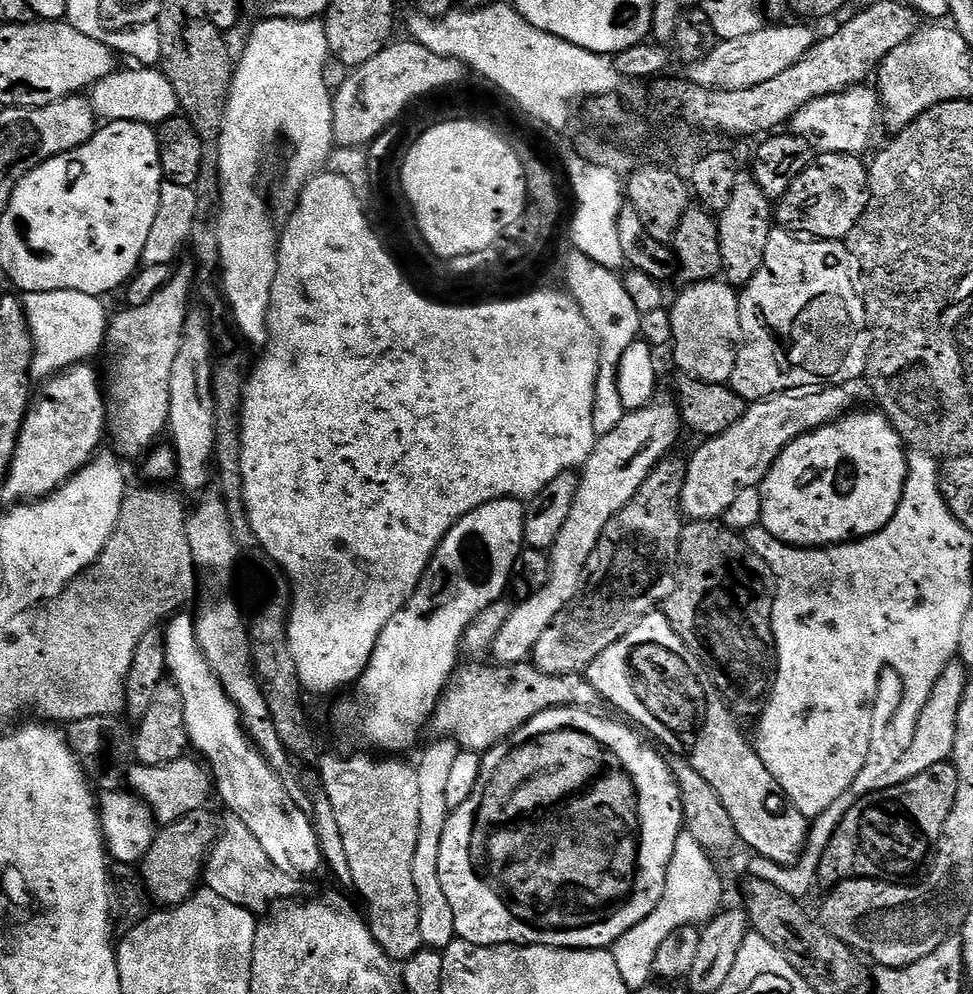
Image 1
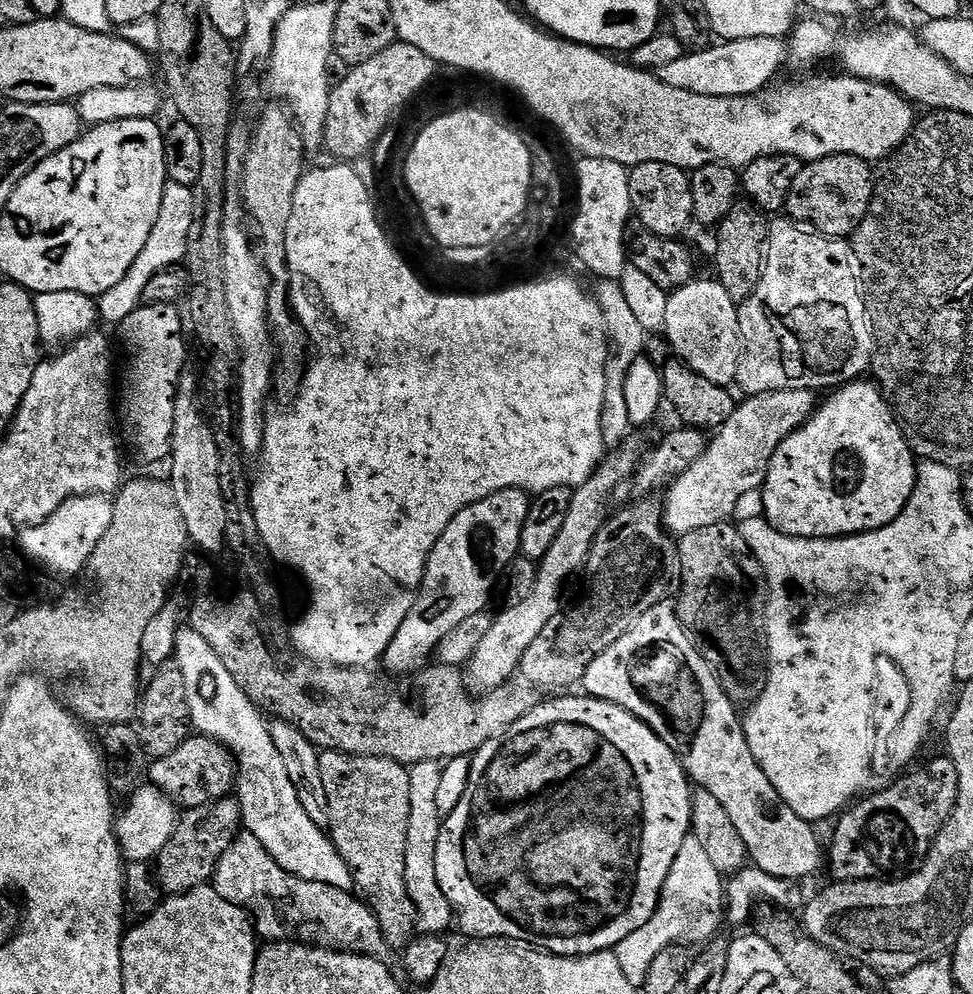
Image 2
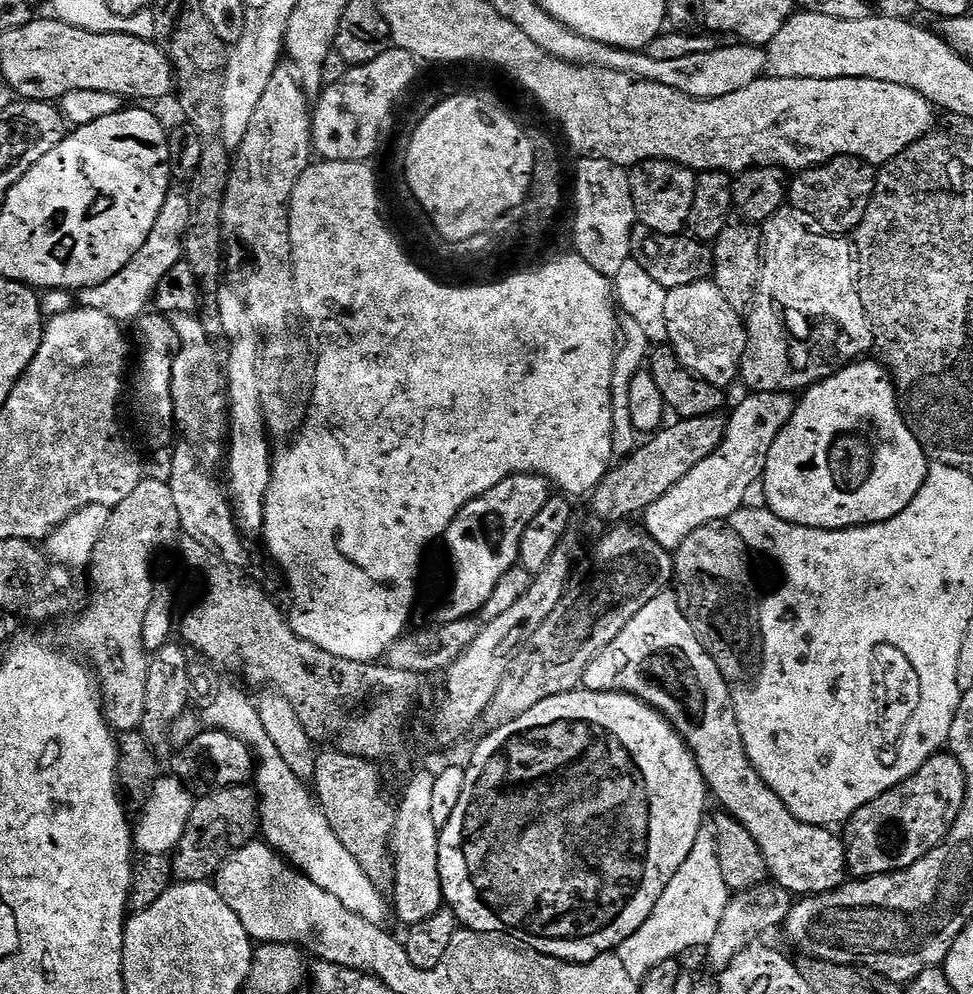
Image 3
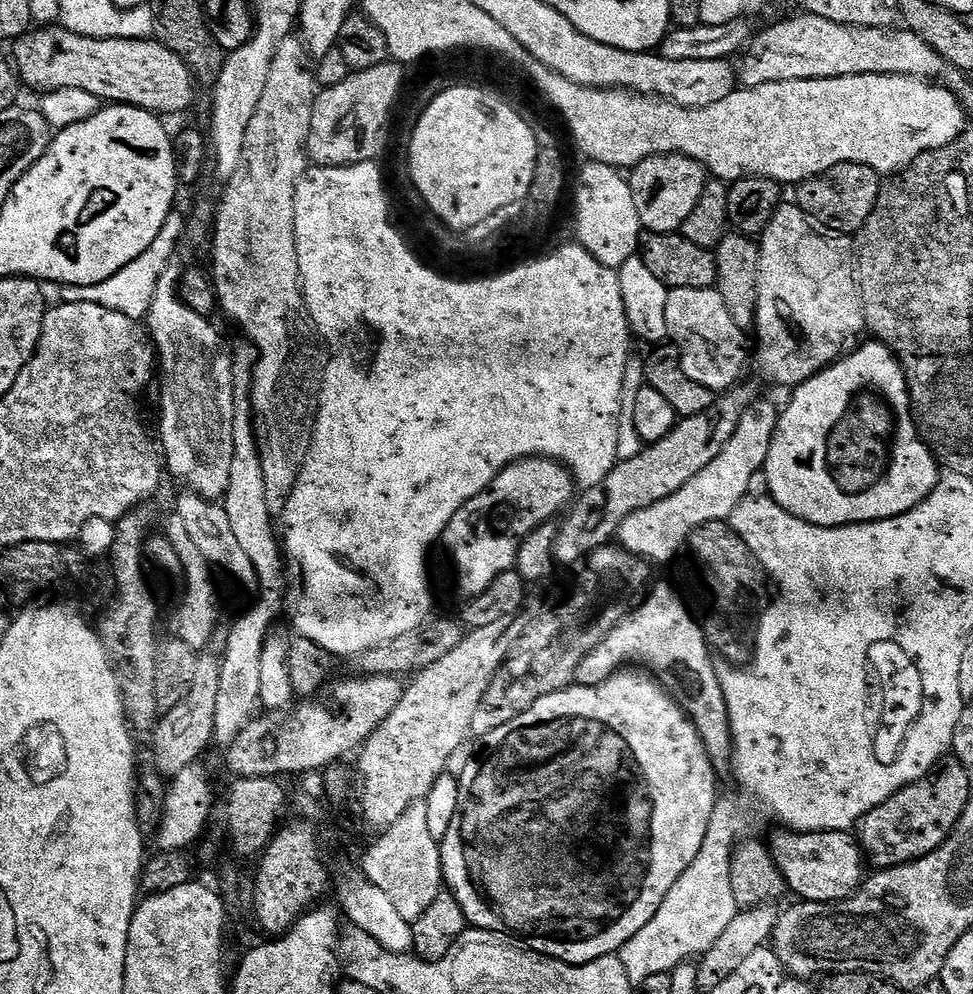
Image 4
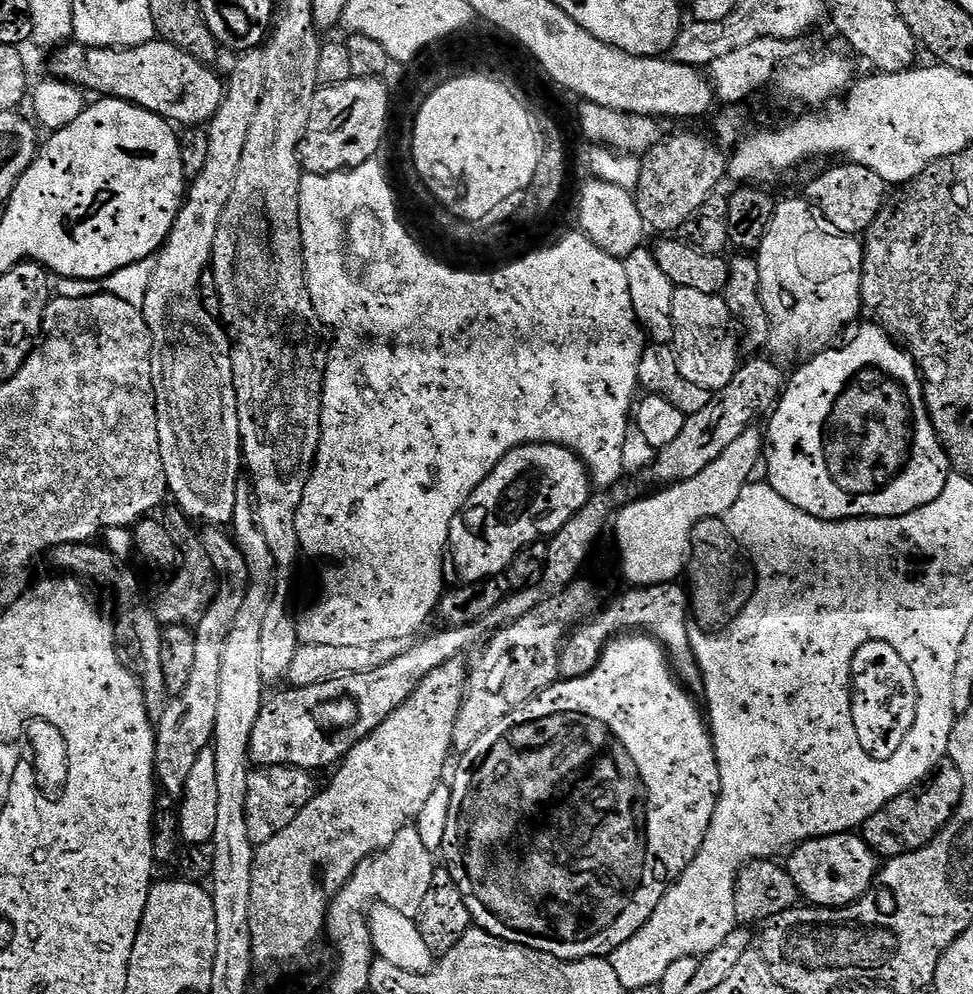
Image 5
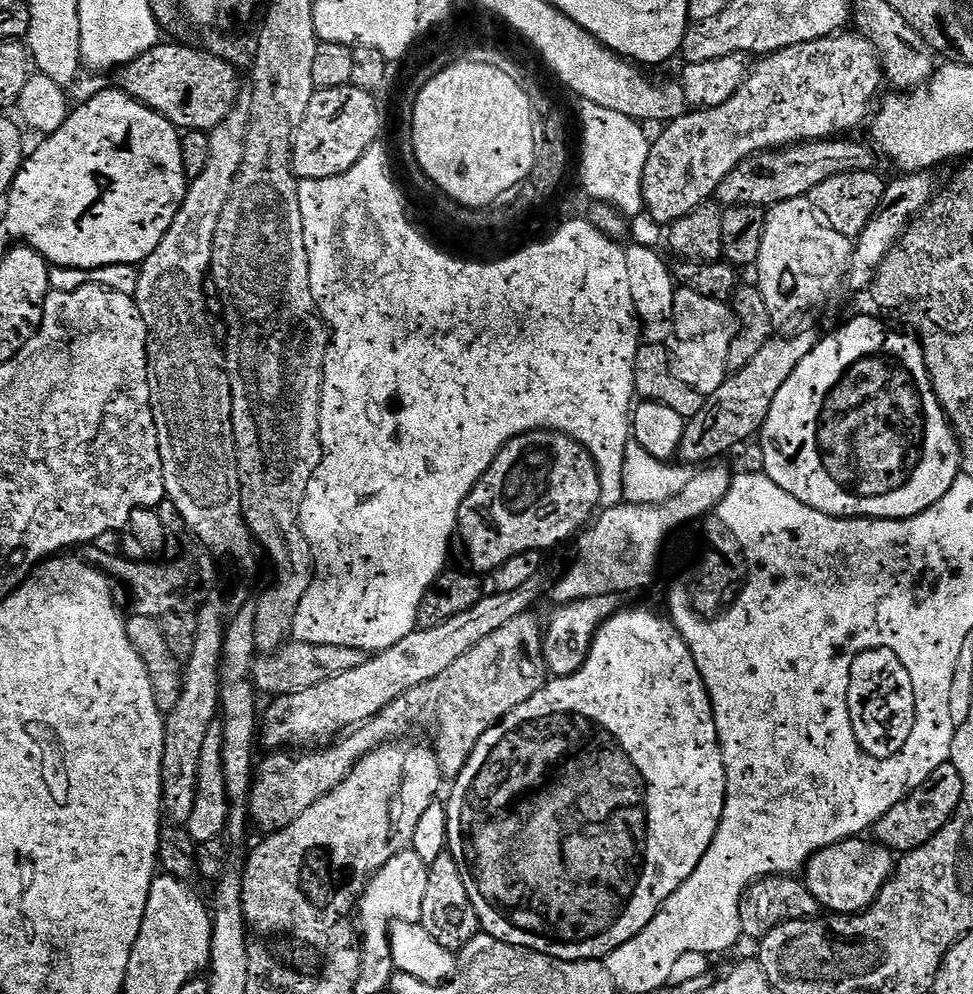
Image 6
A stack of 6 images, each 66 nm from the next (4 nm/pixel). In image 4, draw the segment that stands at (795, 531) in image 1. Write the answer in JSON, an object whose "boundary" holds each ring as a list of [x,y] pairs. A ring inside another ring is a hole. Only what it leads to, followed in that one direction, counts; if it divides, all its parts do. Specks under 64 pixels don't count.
{"boundary":[[[871,342],[861,348],[853,347],[847,354],[841,355],[834,364],[823,368],[818,374],[814,374],[806,382],[796,385],[788,405],[782,408],[776,421],[774,438],[770,442],[770,454],[766,458],[763,470],[768,481],[767,495],[782,510],[796,515],[798,519],[804,519],[808,523],[817,524],[820,527],[842,528],[849,524],[873,523],[875,520],[889,520],[895,516],[906,514],[918,507],[929,496],[942,475],[941,465],[936,456],[928,449],[928,444],[920,436],[920,430],[916,427],[916,417],[912,410],[912,396],[908,392],[908,379],[904,373],[904,367],[896,359],[896,355],[885,344]]]}

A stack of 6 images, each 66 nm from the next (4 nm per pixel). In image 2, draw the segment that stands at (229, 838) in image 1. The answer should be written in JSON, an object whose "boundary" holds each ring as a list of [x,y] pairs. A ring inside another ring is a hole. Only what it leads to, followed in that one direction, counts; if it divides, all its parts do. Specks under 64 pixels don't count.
{"boundary":[[[241,831],[240,835],[222,854],[216,867],[214,887],[226,902],[247,912],[254,921],[254,931],[264,942],[315,942],[341,952],[355,952],[387,961],[388,943],[380,933],[376,915],[363,899],[351,900],[348,892],[322,882],[306,882],[278,866],[270,854],[254,838],[254,834]]]}

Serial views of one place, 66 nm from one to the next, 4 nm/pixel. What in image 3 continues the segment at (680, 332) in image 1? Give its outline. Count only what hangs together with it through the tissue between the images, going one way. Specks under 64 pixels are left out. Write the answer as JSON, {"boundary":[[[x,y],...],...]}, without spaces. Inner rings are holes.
{"boundary":[[[711,279],[699,280],[690,286],[667,289],[666,326],[671,351],[681,364],[696,376],[701,376],[714,386],[727,389],[728,384],[737,383],[740,374],[740,359],[744,357],[748,330],[741,313],[726,302],[722,290]]]}

